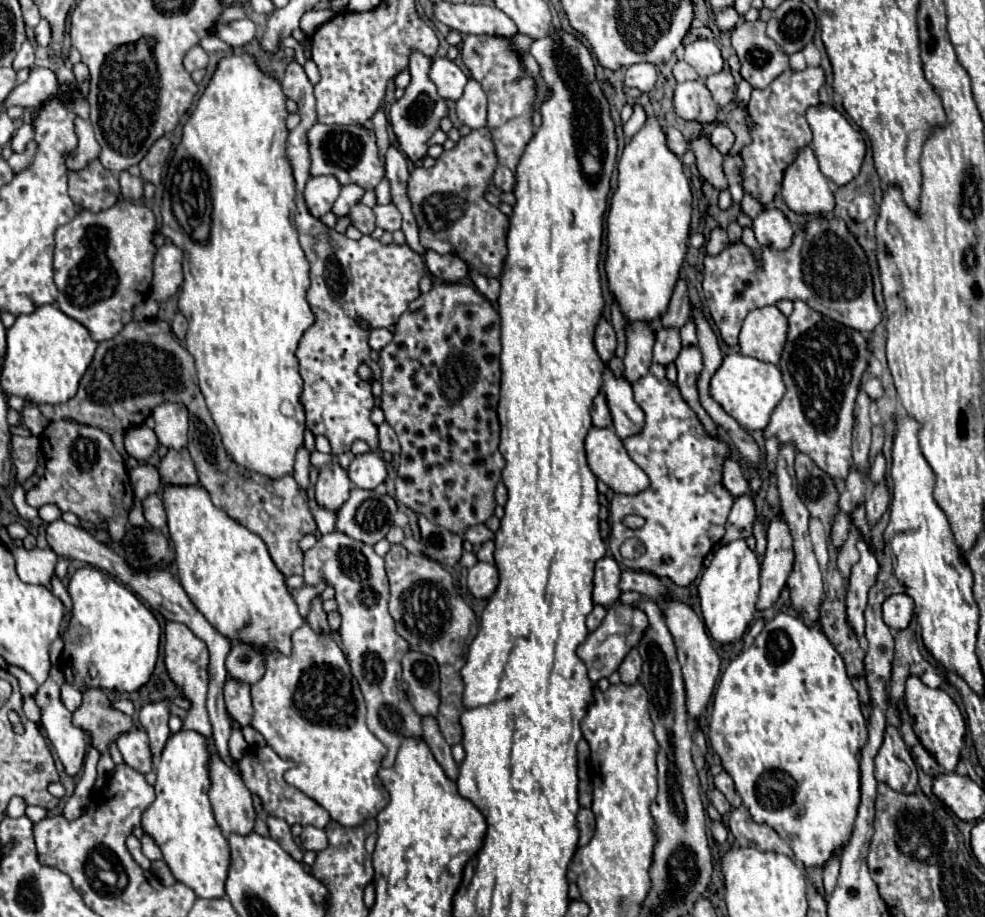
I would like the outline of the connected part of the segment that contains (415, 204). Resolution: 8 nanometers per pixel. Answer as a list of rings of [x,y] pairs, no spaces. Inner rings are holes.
[[[478,128],[460,138],[452,150],[444,150],[432,168],[414,168],[406,194],[420,228],[420,244],[424,248],[438,254],[458,254],[468,266],[474,266],[484,276],[498,278],[506,256],[508,216],[484,200],[494,168],[496,154],[490,132],[486,128]]]

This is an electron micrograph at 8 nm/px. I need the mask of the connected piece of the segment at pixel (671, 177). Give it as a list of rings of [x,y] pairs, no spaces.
[[[648,118],[644,128],[626,144],[618,160],[618,190],[610,198],[608,210],[608,248],[606,248],[606,278],[608,290],[614,294],[622,314],[628,322],[652,324],[666,314],[670,296],[674,292],[680,266],[686,256],[688,230],[692,216],[692,192],[690,182],[682,170],[682,162],[666,146],[664,130],[656,118]]]

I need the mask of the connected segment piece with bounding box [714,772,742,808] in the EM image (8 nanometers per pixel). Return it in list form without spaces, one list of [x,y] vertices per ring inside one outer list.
[[[720,772],[718,776],[714,776],[714,786],[728,798],[728,802],[730,802],[734,808],[738,808],[738,806],[742,804],[740,796],[738,796],[736,790],[734,790],[734,782],[732,782],[732,778],[730,778],[726,772]]]

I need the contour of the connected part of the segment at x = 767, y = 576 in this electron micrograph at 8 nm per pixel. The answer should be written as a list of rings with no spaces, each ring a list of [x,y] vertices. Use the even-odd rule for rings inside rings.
[[[778,516],[768,526],[768,548],[762,558],[760,596],[756,602],[756,610],[766,610],[778,600],[792,572],[792,562],[794,562],[792,538],[784,518]]]

